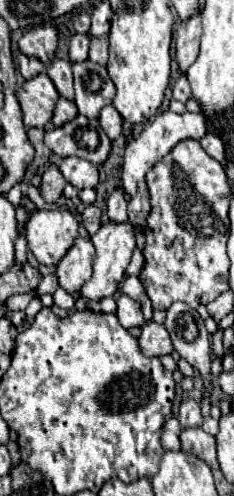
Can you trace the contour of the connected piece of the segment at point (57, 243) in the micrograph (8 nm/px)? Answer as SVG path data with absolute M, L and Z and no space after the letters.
M36 211L28 221L26 239L42 265L56 265L78 237L78 221L70 211Z

